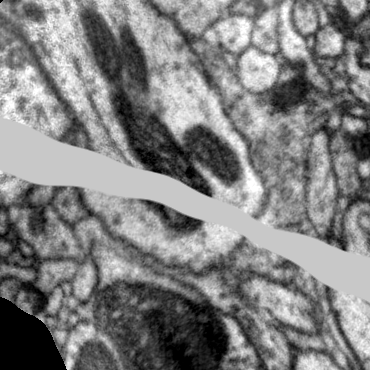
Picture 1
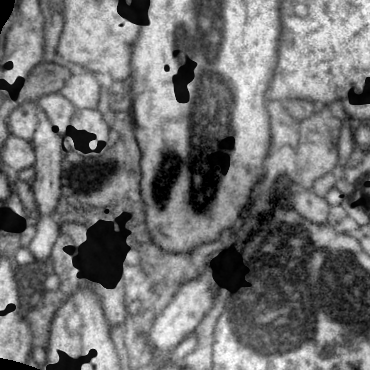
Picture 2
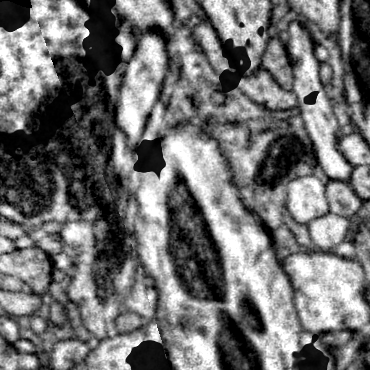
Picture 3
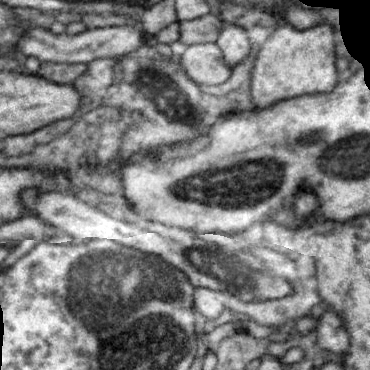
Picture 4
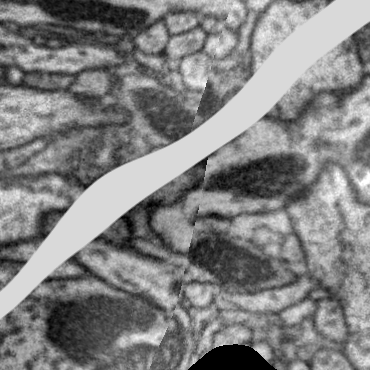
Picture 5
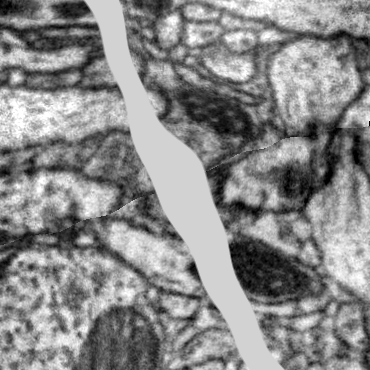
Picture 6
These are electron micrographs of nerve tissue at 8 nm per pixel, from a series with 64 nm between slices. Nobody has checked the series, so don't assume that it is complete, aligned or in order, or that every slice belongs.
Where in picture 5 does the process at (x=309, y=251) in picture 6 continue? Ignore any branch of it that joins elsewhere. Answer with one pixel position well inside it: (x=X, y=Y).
(x=292, y=252)

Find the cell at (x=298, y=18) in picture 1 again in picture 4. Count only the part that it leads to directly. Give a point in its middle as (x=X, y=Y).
(x=190, y=5)

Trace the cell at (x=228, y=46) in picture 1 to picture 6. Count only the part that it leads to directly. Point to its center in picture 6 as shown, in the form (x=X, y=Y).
(x=240, y=42)

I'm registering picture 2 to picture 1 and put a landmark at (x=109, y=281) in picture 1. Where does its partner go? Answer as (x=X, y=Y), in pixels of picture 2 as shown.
(x=287, y=216)

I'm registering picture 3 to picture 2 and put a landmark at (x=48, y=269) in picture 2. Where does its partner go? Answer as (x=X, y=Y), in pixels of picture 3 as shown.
(x=291, y=53)

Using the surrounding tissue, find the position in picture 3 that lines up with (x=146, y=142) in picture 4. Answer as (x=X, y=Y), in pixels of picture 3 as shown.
(x=222, y=157)

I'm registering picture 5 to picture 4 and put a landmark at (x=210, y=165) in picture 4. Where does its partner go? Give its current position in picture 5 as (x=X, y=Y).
(x=235, y=157)

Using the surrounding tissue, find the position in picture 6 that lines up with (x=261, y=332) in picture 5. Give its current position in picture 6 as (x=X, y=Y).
(x=276, y=336)

